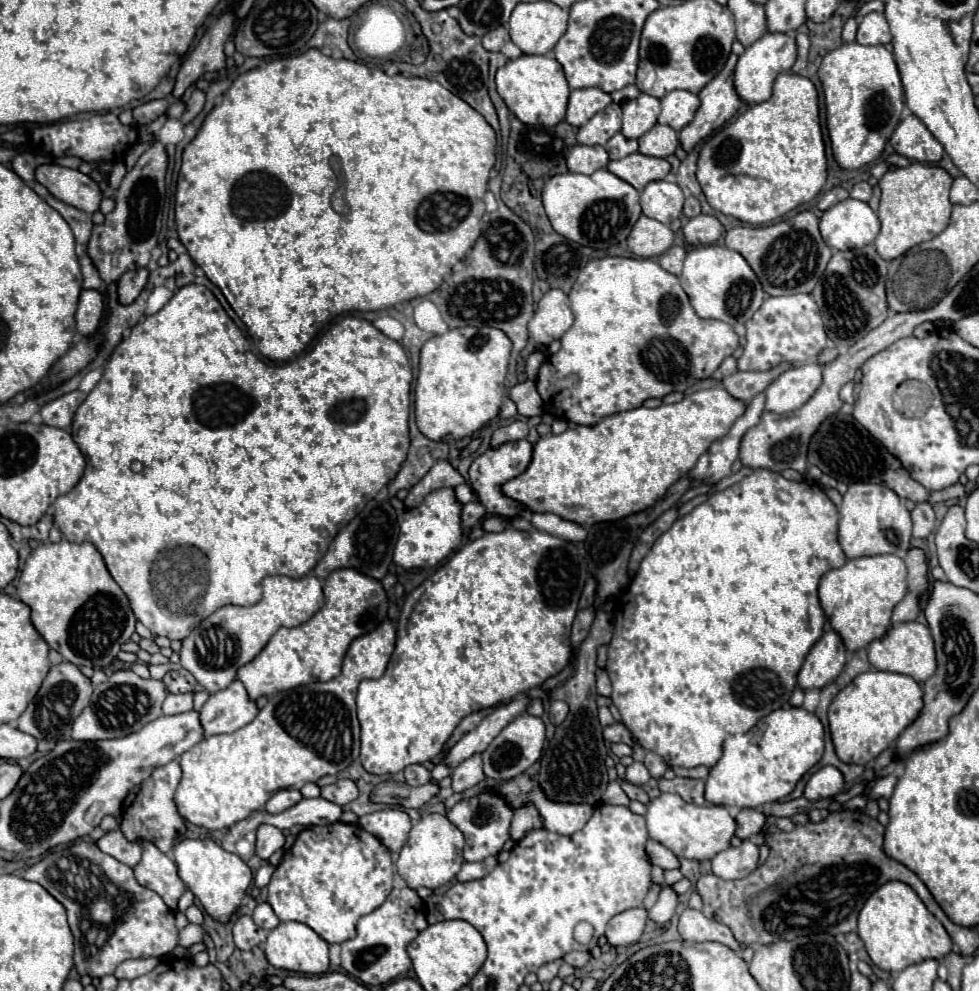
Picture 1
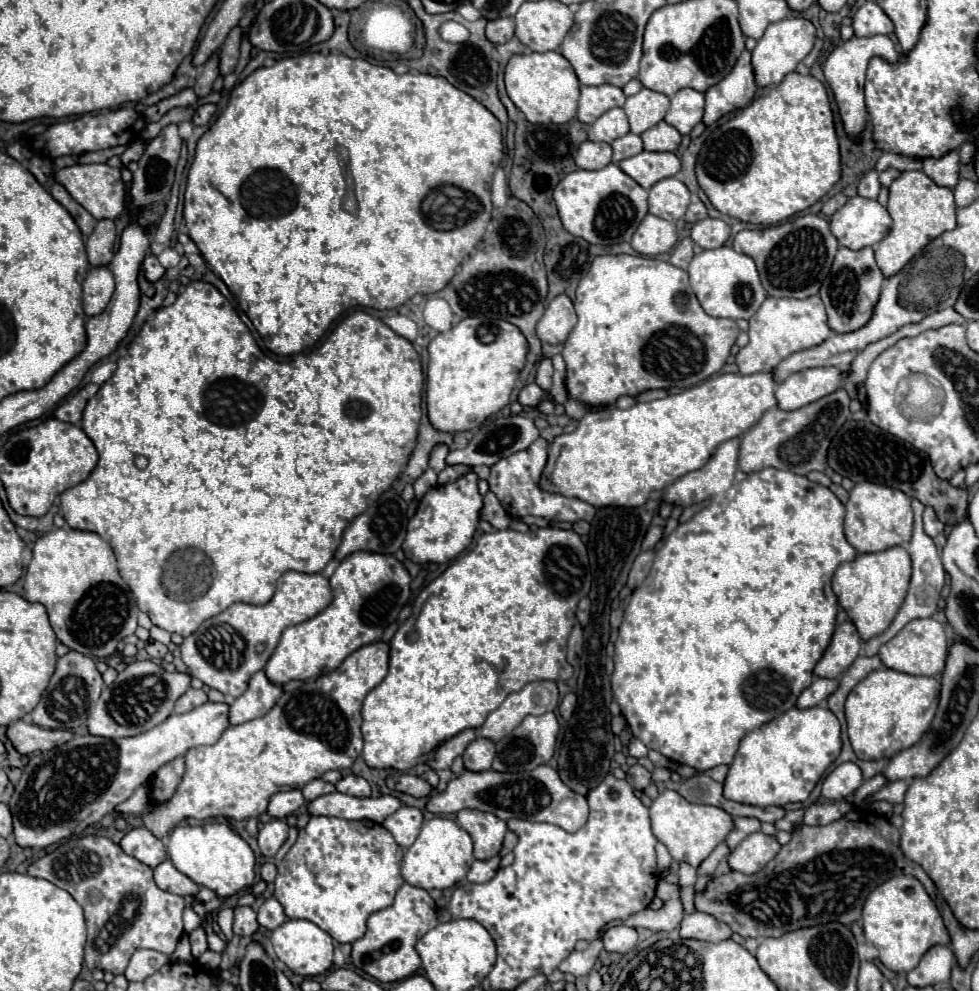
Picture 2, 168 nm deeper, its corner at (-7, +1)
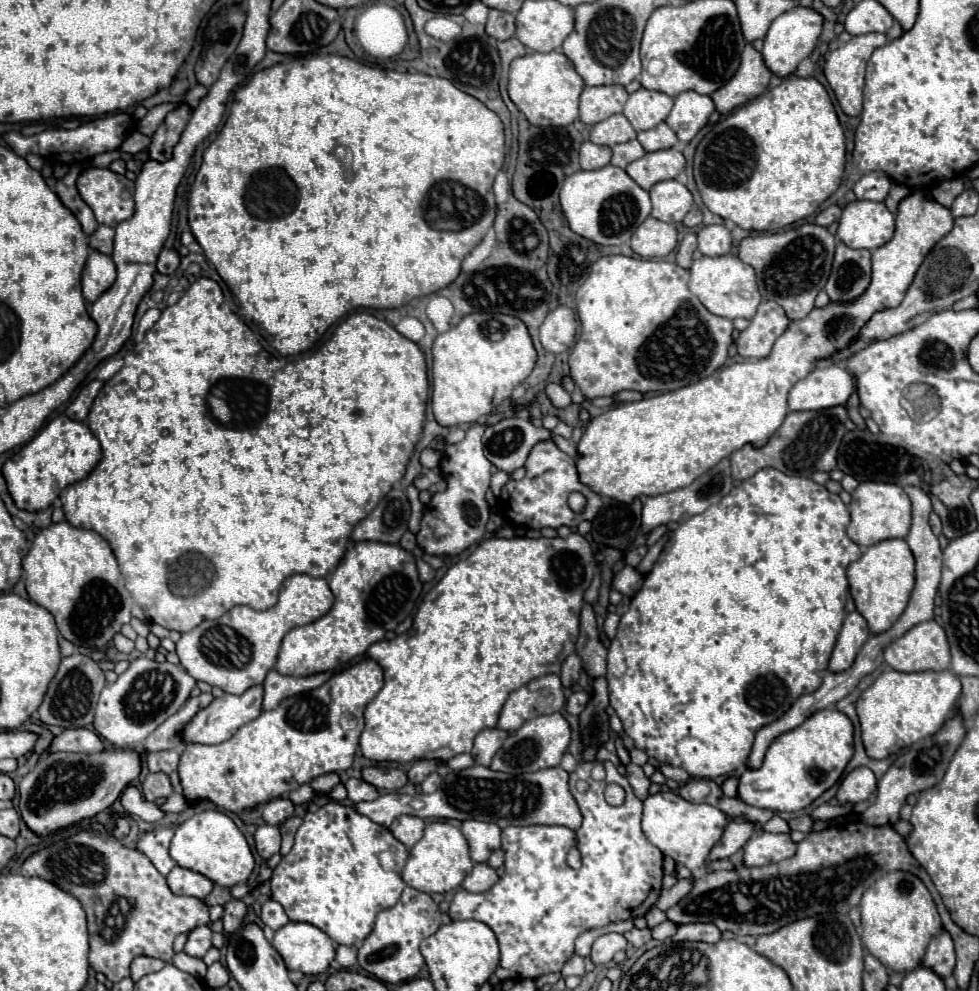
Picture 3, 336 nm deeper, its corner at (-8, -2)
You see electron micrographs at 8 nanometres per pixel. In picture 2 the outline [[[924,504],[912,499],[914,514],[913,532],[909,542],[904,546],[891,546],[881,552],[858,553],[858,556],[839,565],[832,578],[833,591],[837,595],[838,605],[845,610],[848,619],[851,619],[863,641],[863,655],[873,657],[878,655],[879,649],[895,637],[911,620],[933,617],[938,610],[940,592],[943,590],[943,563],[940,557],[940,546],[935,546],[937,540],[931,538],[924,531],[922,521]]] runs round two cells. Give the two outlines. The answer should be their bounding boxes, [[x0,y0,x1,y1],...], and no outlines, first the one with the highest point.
[[862,499,945,657],[832,546,911,642]]

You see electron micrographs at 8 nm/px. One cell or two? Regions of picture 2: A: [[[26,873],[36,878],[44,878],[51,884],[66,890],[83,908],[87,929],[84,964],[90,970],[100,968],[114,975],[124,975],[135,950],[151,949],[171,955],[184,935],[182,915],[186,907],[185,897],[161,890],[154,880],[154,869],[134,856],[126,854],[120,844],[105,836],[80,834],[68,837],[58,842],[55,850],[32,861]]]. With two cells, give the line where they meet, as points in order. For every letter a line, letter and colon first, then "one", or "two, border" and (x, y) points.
A: one

